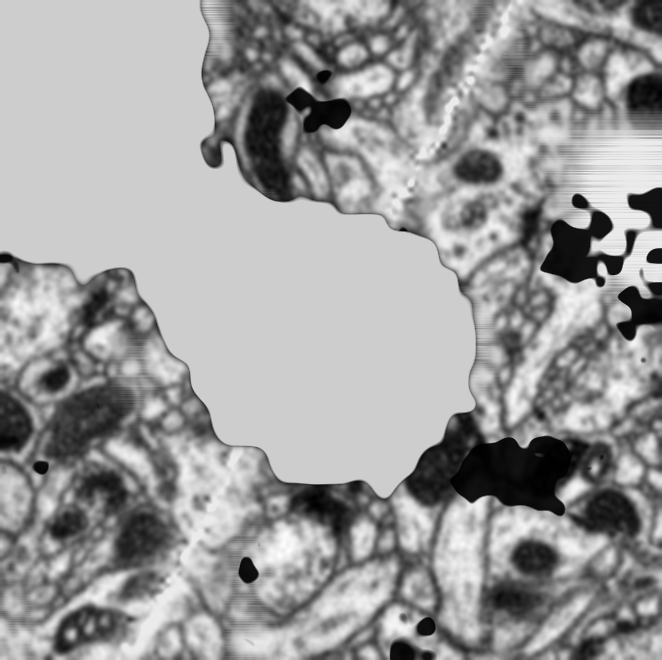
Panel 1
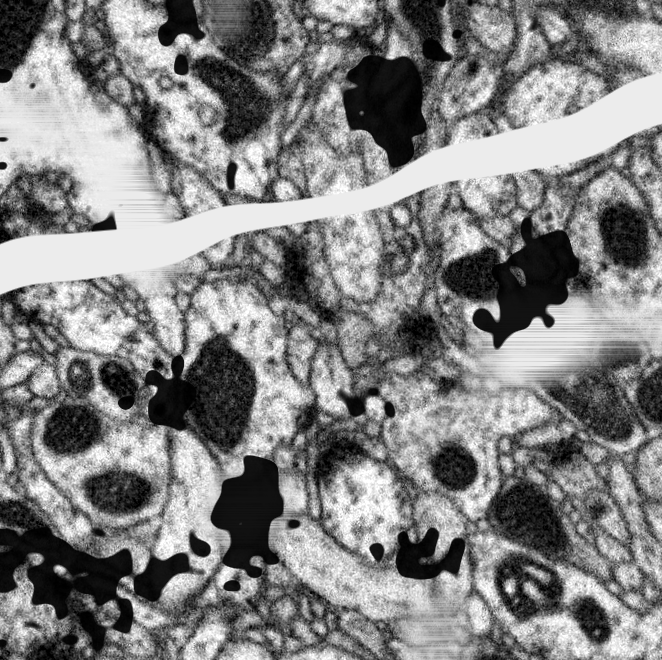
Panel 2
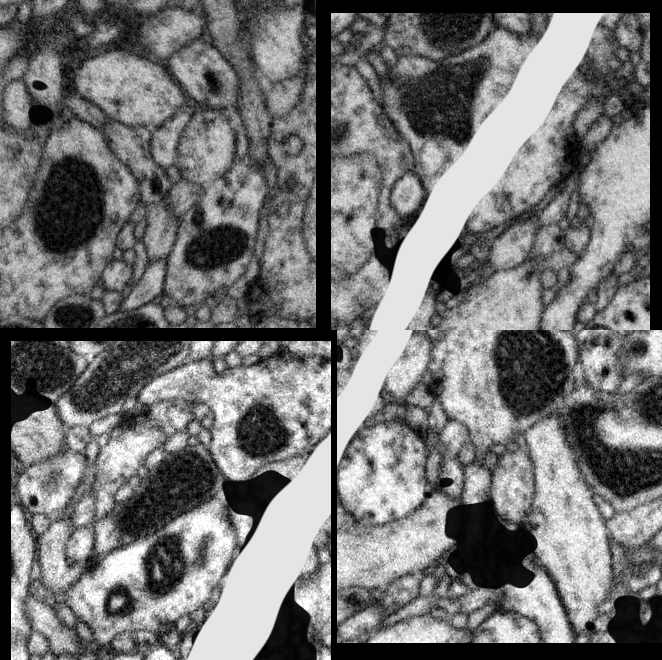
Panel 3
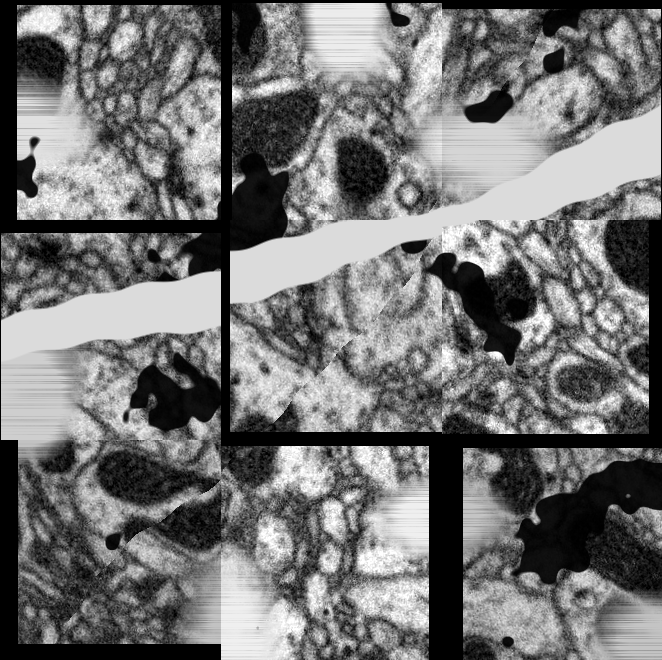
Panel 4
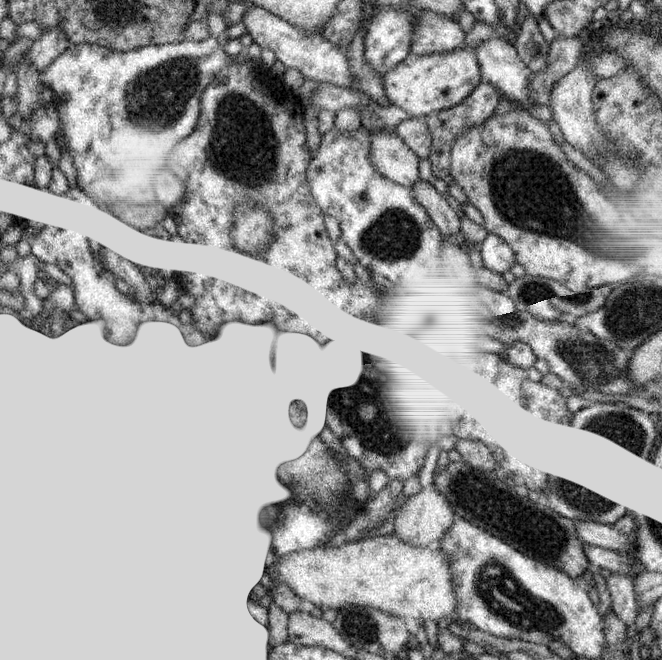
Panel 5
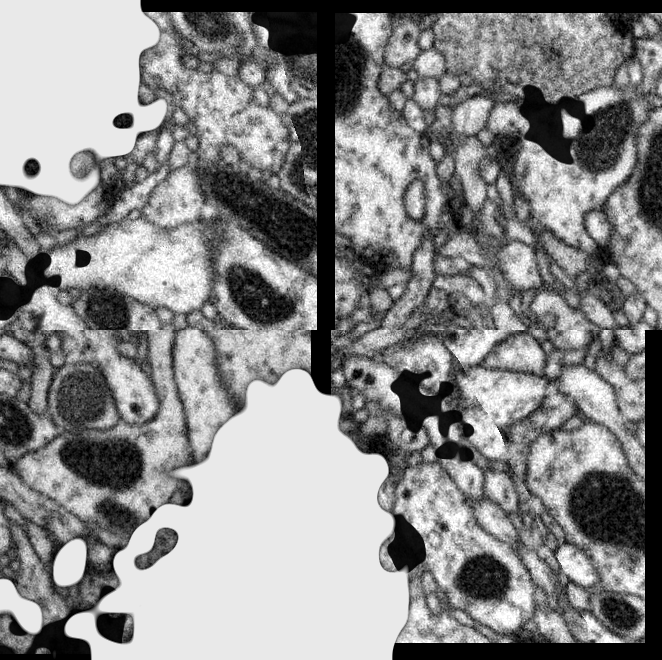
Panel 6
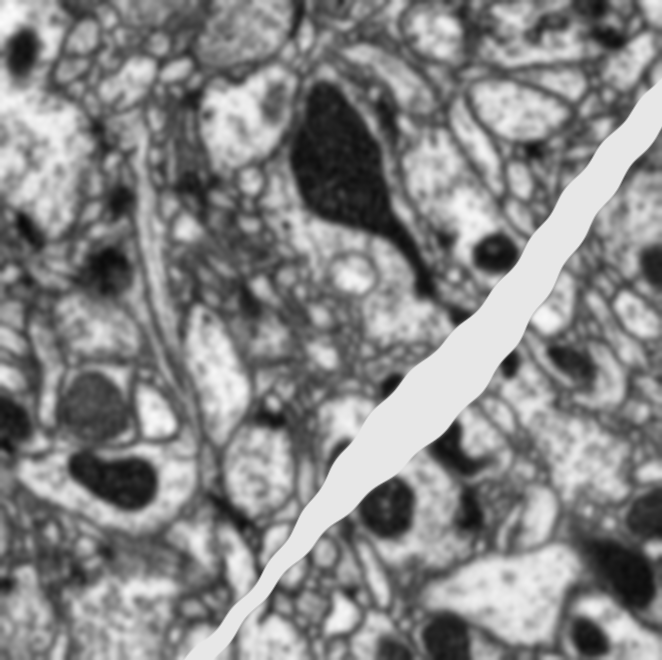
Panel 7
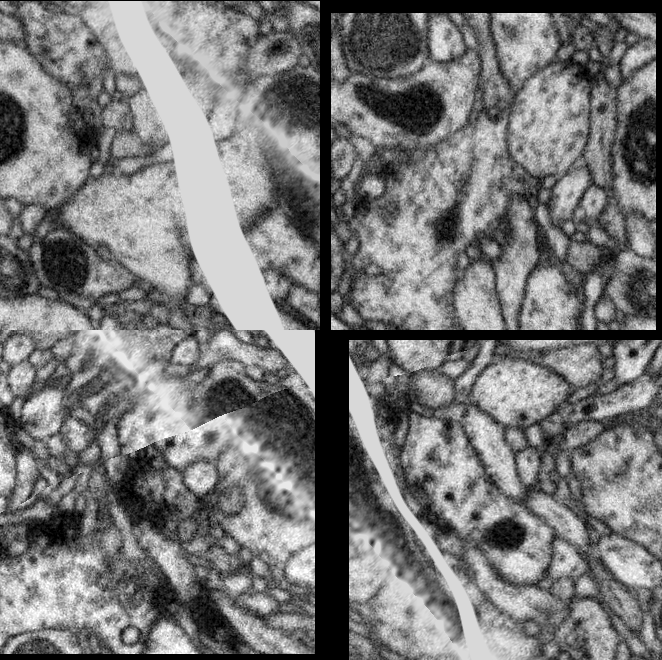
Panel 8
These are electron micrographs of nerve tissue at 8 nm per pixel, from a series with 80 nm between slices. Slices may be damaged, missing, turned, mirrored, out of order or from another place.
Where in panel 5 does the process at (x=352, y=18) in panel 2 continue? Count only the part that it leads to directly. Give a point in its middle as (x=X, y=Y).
(x=321, y=61)

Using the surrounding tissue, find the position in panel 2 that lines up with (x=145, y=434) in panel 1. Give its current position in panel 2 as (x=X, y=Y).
(x=519, y=401)

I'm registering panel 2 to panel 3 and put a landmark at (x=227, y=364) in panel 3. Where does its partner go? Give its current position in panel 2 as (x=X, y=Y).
(x=487, y=391)

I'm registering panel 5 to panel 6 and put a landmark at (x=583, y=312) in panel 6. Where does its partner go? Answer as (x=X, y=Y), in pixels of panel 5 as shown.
(x=130, y=295)

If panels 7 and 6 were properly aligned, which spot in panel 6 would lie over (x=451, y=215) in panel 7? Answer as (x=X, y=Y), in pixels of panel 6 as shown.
(x=439, y=537)

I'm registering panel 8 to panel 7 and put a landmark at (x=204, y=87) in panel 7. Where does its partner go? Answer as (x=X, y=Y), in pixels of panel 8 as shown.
(x=120, y=401)

